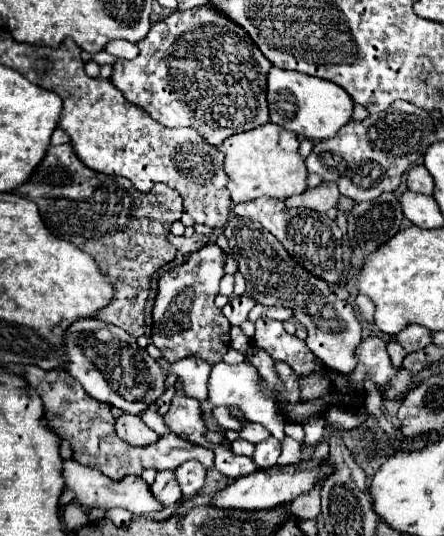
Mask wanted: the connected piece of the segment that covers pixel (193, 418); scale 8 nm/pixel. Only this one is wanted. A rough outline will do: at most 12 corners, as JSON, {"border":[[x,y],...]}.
{"border":[[181,391],[163,415],[177,437],[215,447],[203,437],[199,403]]}

